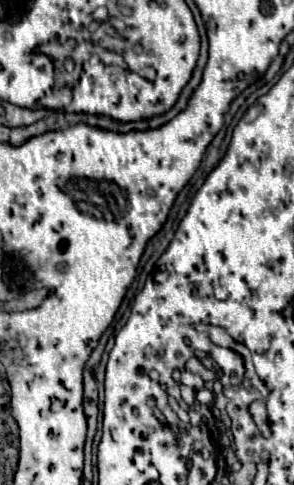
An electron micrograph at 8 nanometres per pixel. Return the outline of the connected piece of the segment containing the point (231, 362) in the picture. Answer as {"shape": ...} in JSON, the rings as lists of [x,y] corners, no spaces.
{"shape":[[[208,346],[204,350],[210,354],[210,358],[216,364],[222,364],[222,370],[224,370],[222,384],[226,384],[226,376],[244,376],[244,362],[242,362],[240,354],[234,354],[220,346]]]}

